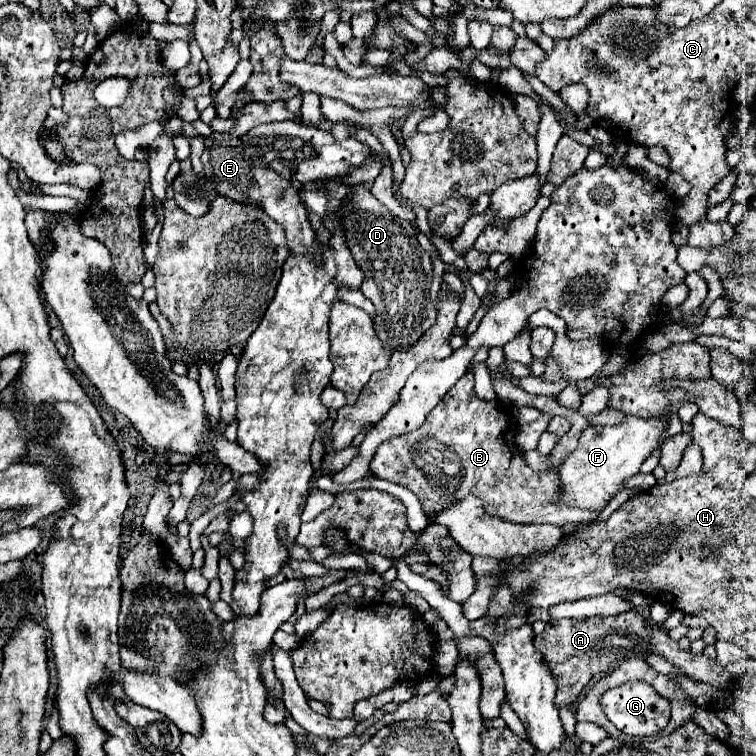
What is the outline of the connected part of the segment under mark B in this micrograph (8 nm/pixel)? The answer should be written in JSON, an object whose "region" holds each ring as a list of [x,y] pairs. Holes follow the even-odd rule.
{"region":[[[465,372],[437,408],[427,414],[425,424],[381,444],[369,468],[375,476],[401,486],[409,480],[409,484],[419,490],[415,494],[421,498],[425,512],[433,510],[433,506],[455,502],[473,490],[473,494],[481,494],[485,508],[491,514],[497,514],[507,522],[547,522],[563,526],[593,520],[597,514],[557,506],[557,474],[533,472],[525,464],[525,454],[517,450],[513,442],[515,428],[517,422],[511,410],[507,410],[501,402],[479,400],[473,392],[473,372]],[[463,426],[471,426],[471,430]]]}

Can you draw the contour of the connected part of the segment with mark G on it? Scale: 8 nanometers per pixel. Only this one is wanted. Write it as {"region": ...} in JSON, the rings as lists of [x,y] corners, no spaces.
{"region":[[[631,680],[625,682],[613,690],[607,690],[601,698],[601,706],[607,714],[607,718],[623,732],[629,736],[655,736],[659,734],[667,722],[669,722],[669,702],[665,698],[661,698],[653,686],[649,686],[647,682],[641,680]]]}

